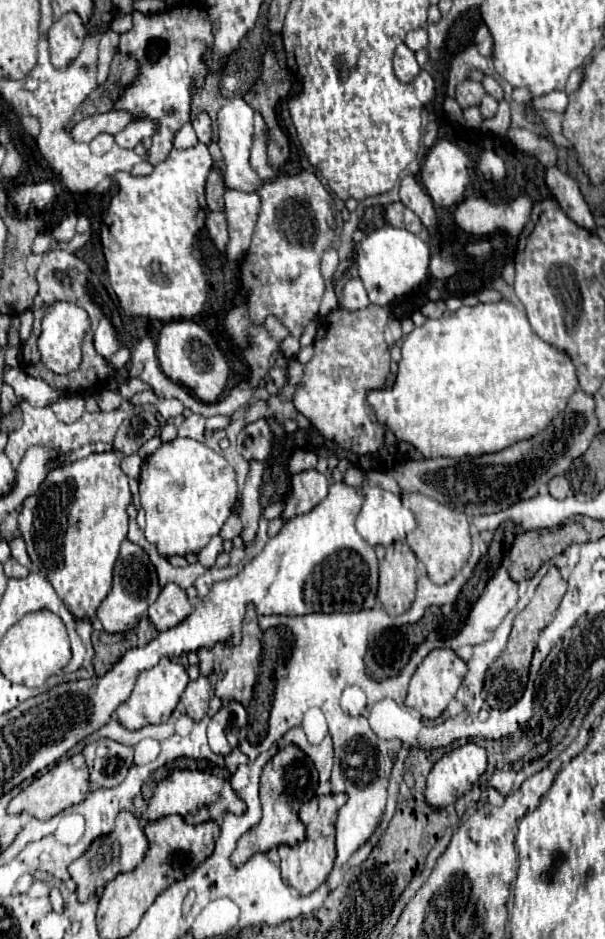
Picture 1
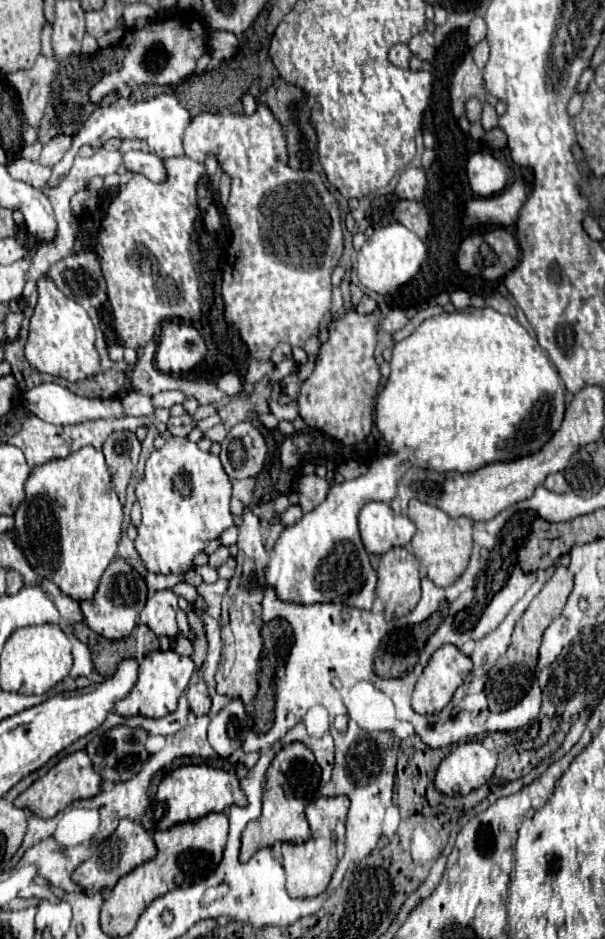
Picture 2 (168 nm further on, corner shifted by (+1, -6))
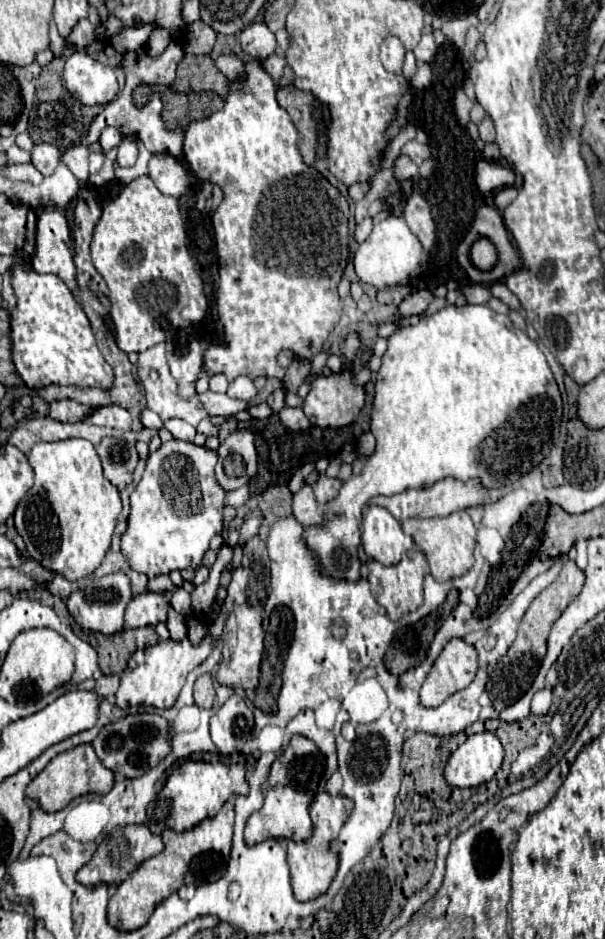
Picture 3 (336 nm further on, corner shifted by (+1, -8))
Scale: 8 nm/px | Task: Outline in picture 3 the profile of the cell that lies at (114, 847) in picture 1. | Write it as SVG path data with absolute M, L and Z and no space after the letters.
M128 824L128 826L116 826L112 832L104 836L98 850L94 852L94 858L82 866L76 874L76 880L84 886L90 884L120 884L126 880L126 876L140 866L146 858L152 858L164 850L164 842L160 836L152 834L146 824Z

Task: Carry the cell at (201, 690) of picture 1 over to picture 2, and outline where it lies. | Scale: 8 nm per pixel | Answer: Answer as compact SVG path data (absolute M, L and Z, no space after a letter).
M202 680L190 684L186 688L186 698L190 704L190 710L194 716L206 716L210 710L210 696L206 690L206 684Z

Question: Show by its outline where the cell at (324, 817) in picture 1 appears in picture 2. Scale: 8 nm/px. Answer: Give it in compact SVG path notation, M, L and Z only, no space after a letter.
M346 796L316 798L306 806L312 836L304 844L282 844L282 866L286 870L286 890L292 898L316 898L332 878L332 872L345 851L345 820L350 800Z

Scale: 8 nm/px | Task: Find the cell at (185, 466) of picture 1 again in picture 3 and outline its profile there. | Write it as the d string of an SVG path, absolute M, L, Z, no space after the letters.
M170 440L162 444L156 452L150 452L146 470L136 490L130 494L130 514L126 532L120 538L120 550L132 570L146 574L148 578L168 574L172 570L198 568L202 564L204 552L216 532L222 530L222 508L224 508L224 490L214 478L216 452L192 442Z

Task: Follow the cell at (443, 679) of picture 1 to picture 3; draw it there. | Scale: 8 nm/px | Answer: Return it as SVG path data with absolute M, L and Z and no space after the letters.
M452 638L436 658L420 690L422 706L440 706L448 696L464 690L476 676L478 652L462 638Z

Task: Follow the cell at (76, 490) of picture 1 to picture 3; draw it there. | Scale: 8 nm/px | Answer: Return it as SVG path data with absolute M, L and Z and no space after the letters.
M82 438L36 442L28 462L34 468L34 486L14 512L28 554L68 580L90 576L110 550L110 538L122 510L118 488L104 480L96 448Z

